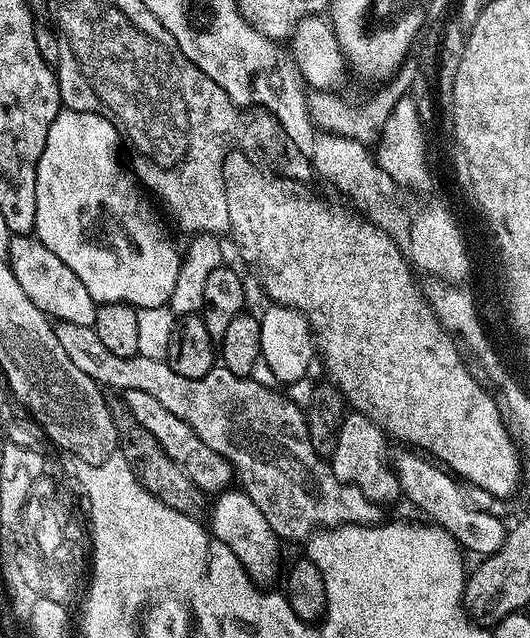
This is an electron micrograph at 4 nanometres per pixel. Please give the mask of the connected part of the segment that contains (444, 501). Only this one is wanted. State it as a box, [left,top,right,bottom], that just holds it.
[393,450,508,557]

